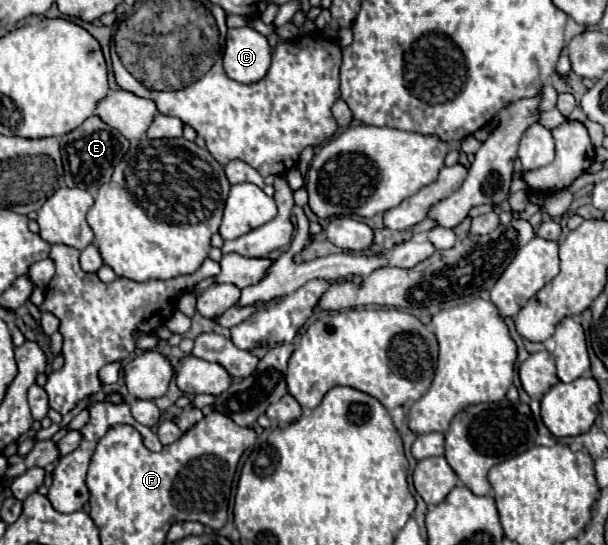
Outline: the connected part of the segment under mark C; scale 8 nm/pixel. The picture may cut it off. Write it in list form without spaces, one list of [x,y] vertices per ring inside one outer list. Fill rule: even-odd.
[[[251,26],[229,28],[223,66],[225,72],[237,82],[259,82],[271,66],[271,46],[267,38]]]

